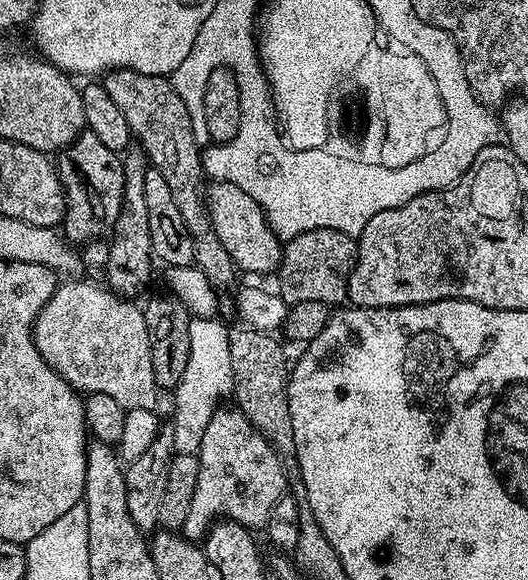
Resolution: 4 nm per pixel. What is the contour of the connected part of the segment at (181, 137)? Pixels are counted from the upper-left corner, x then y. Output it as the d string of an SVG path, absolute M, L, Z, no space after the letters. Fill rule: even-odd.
M110 70L103 75L102 84L106 92L110 92L110 100L118 104L122 116L126 116L126 124L130 124L133 135L144 148L151 169L162 172L166 184L170 188L170 196L174 196L174 205L186 224L186 232L190 232L190 240L194 244L195 265L209 278L216 288L228 286L238 275L238 268L230 260L230 252L222 248L222 240L218 240L218 232L214 232L214 224L208 215L206 201L206 175L202 161L202 146L196 143L196 134L192 131L193 115L186 108L182 96L172 86L171 81L163 74L143 74L133 70Z

